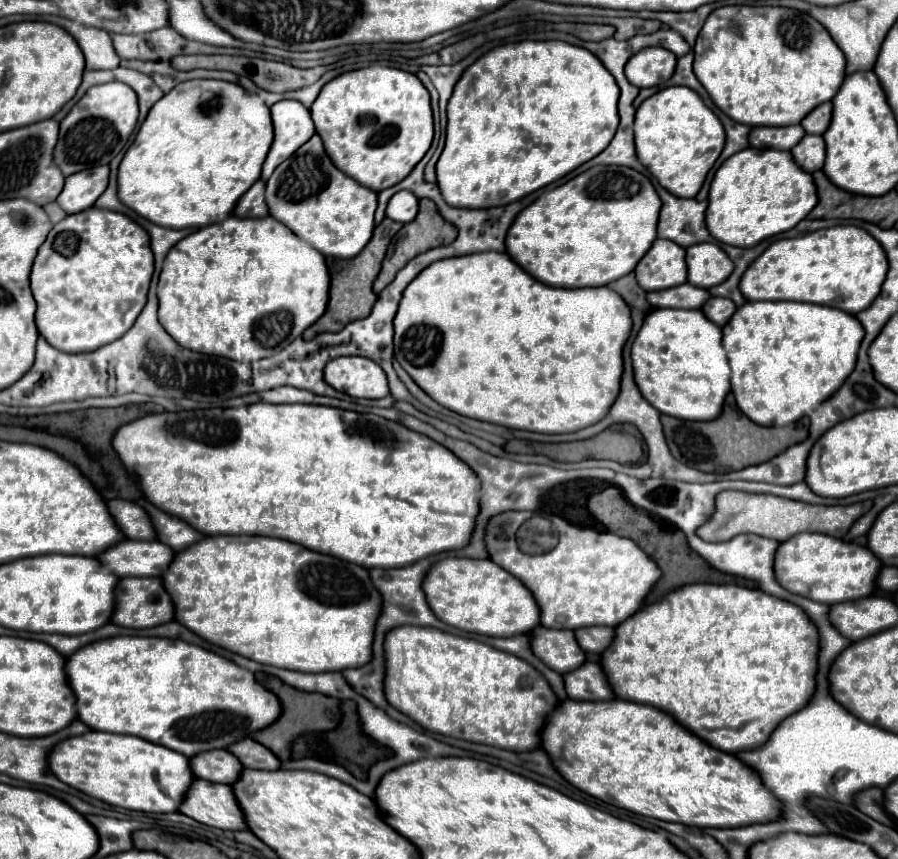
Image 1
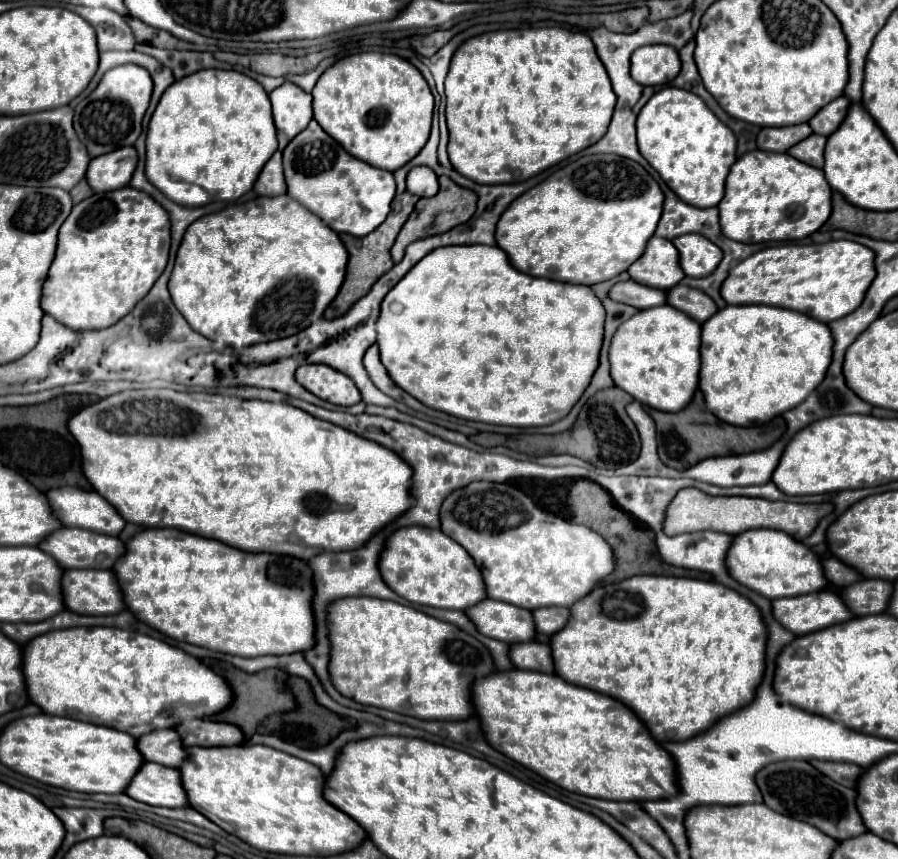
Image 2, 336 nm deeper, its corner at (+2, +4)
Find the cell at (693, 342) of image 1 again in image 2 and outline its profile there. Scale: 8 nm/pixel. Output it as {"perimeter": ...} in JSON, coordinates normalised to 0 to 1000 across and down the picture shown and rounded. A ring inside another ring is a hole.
{"perimeter":[[[745,354],[716,360],[692,376],[678,406],[680,439],[712,469],[732,478],[763,476],[778,453],[781,378]]]}

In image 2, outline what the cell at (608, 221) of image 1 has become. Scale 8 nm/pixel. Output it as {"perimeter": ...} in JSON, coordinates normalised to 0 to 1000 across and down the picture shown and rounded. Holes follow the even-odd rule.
{"perimeter":[[[651,180],[576,229],[558,250],[551,276],[553,285],[567,297],[567,304],[591,322],[663,332],[698,315],[716,297],[720,281],[729,271],[736,241],[736,218],[712,190],[689,180]]]}

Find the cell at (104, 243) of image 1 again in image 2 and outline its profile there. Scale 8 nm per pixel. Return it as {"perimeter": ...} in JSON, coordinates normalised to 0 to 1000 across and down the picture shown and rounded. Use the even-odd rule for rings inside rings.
{"perimeter":[[[148,218],[101,227],[86,236],[66,267],[61,302],[48,329],[46,360],[81,385],[110,385],[137,371],[170,334],[188,302],[188,250],[164,225]]]}

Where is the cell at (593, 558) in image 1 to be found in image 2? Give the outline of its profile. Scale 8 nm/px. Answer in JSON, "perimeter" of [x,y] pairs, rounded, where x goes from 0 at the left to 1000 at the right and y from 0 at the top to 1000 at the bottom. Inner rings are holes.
{"perimeter":[[[529,560],[511,572],[504,572],[491,590],[491,618],[516,634],[529,651],[538,667],[545,697],[562,700],[589,711],[602,707],[636,707],[649,697],[649,693],[658,690],[663,681],[685,662],[683,639],[667,620],[651,611],[602,595],[591,579],[567,562]]]}

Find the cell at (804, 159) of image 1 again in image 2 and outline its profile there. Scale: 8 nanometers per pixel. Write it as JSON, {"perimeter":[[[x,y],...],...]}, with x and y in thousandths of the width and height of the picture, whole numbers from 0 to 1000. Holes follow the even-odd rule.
{"perimeter":[[[901,157],[899,162],[890,164],[888,169],[883,169],[876,178],[883,180],[885,185],[899,190],[899,192],[905,192],[905,194],[916,194],[916,176],[919,176],[919,164],[921,159],[916,157]]]}

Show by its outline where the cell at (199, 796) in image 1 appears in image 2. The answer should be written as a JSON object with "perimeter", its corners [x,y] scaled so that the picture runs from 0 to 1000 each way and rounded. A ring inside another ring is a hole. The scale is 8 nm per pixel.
{"perimeter":[[[159,888],[159,898],[150,902],[150,912],[146,912],[141,925],[164,937],[210,939],[202,900],[190,893],[177,893],[177,888]]]}

